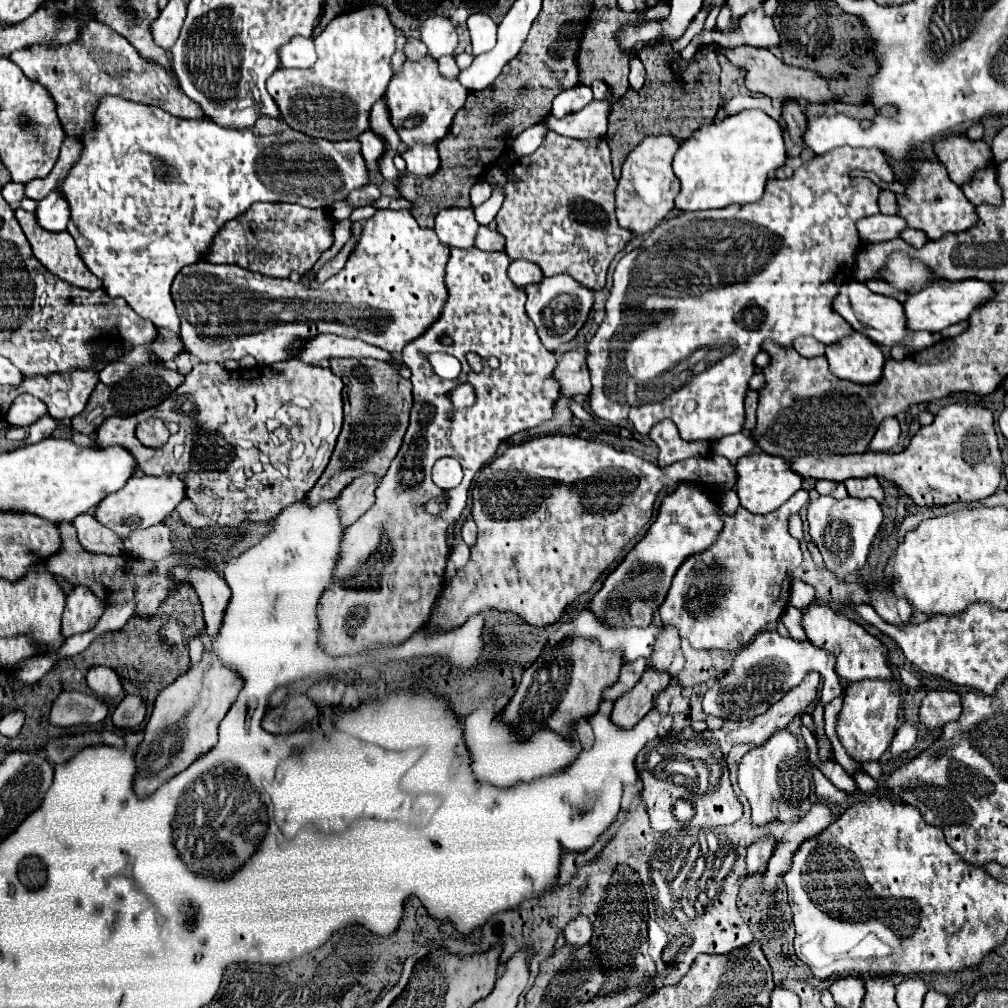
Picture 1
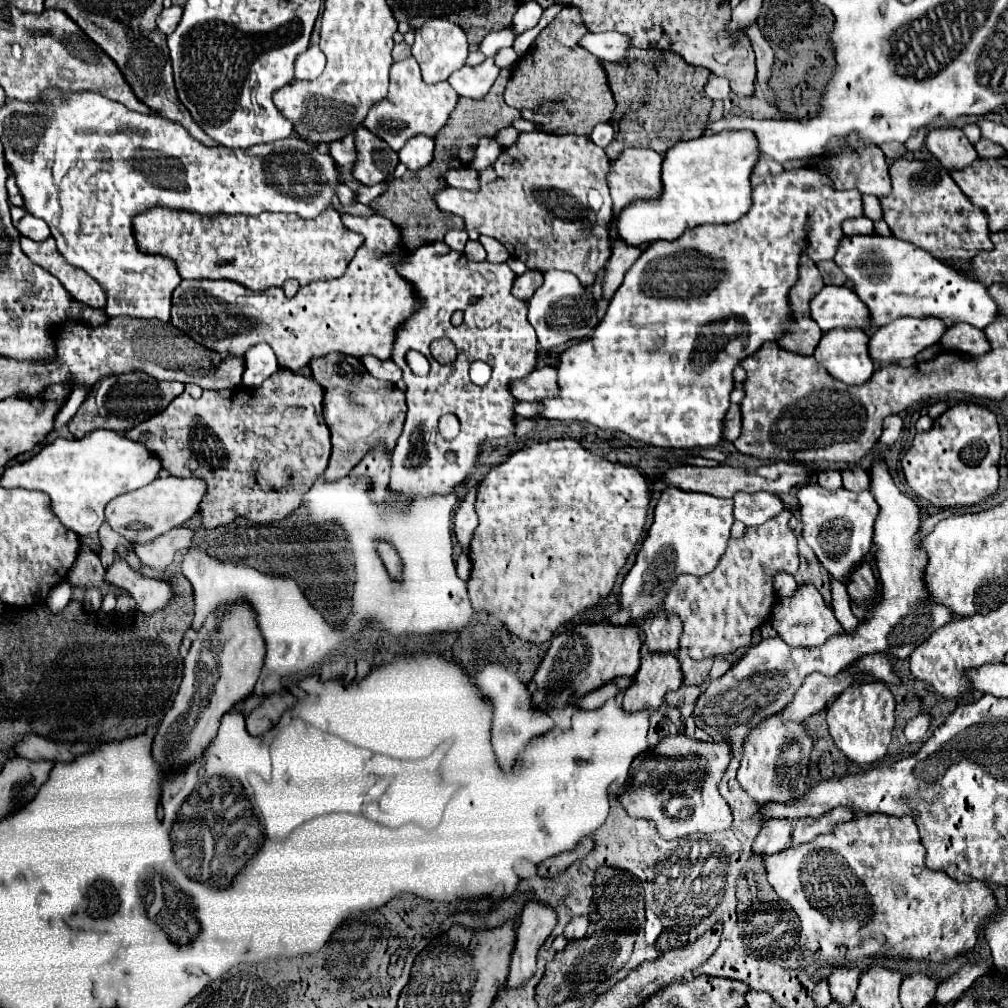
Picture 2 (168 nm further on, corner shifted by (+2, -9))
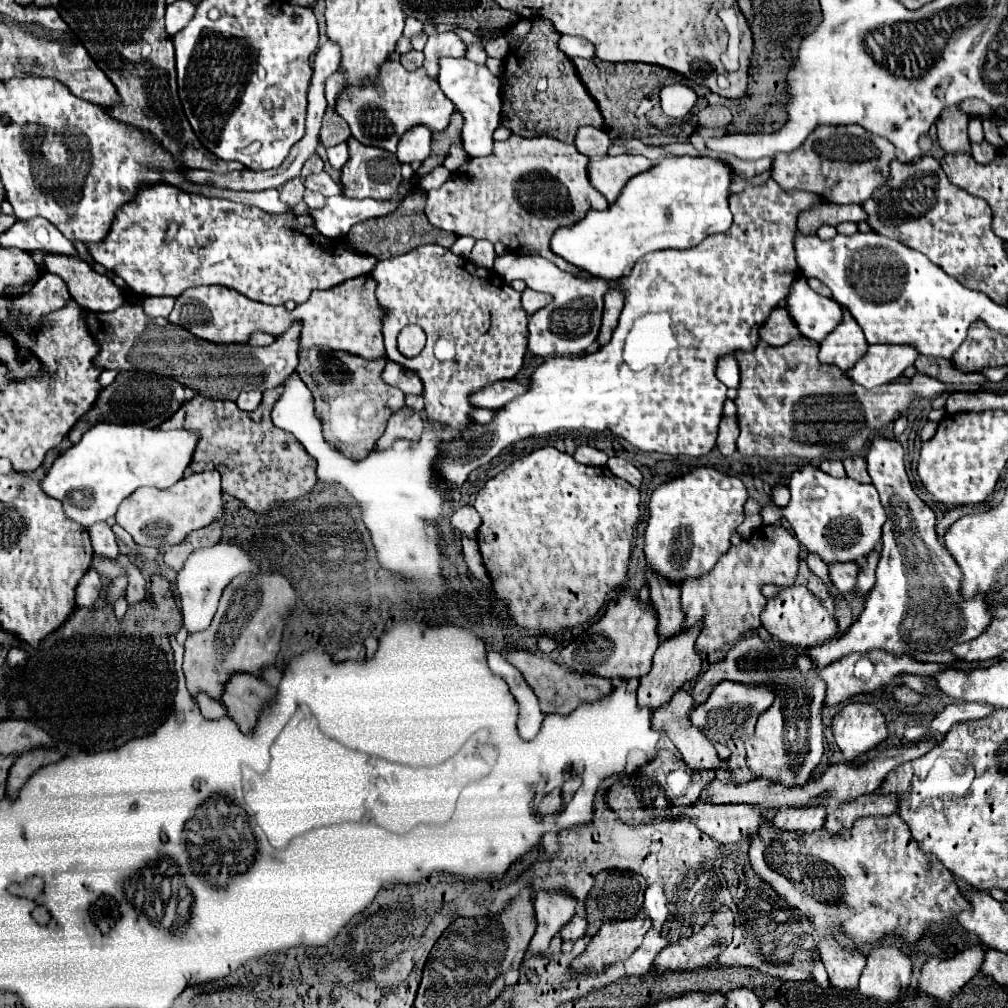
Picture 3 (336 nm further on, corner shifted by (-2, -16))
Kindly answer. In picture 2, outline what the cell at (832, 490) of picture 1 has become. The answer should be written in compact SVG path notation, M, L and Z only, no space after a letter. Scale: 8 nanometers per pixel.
M823 469L823 471L817 475L817 483L819 483L823 489L829 489L829 491L843 489L843 485L841 485L841 473L835 471L835 469Z

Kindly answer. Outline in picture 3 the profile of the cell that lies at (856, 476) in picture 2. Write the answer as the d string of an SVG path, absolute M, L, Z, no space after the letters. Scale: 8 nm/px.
M857 454L857 456L847 456L847 458L843 460L843 466L845 466L845 472L847 472L849 478L859 480L859 482L865 482L865 484L871 482L871 478L869 478L869 474L867 474L865 458L863 458L861 454Z

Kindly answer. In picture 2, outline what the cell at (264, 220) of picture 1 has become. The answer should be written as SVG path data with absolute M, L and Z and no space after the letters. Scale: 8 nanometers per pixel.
M155 207L135 217L133 231L141 251L171 257L183 279L229 279L251 291L281 287L291 277L301 285L341 277L363 243L361 235L343 227L341 215L335 209L325 209L315 219L305 221L295 213L201 219L197 213Z

